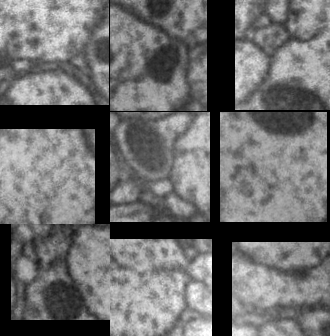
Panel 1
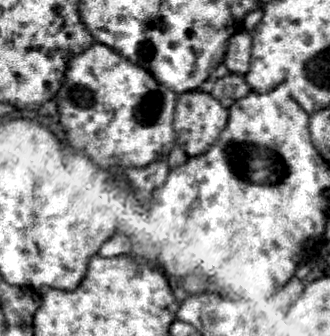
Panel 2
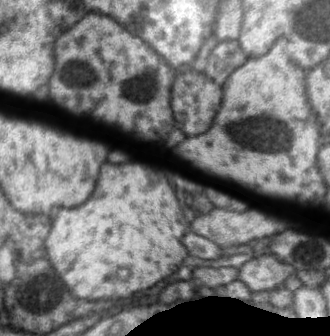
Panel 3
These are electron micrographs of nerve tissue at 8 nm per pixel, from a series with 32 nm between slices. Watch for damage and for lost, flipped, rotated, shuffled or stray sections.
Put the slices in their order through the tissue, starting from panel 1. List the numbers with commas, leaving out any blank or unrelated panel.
1, 2, 3

